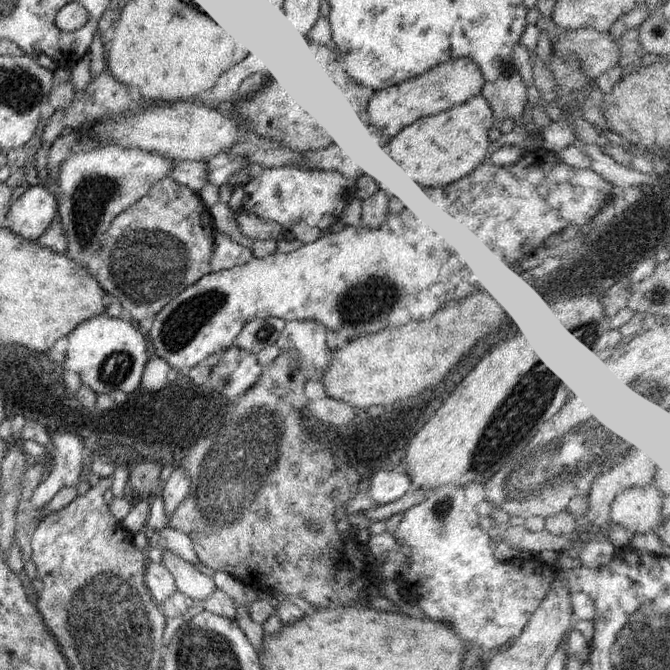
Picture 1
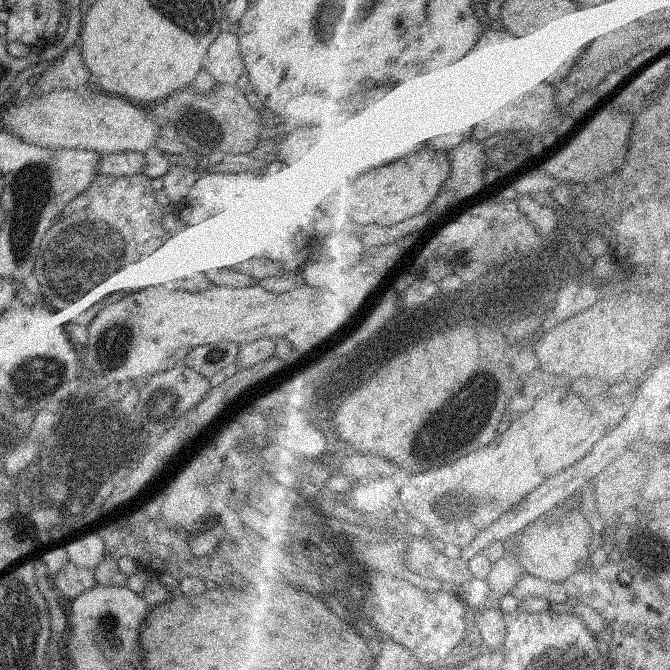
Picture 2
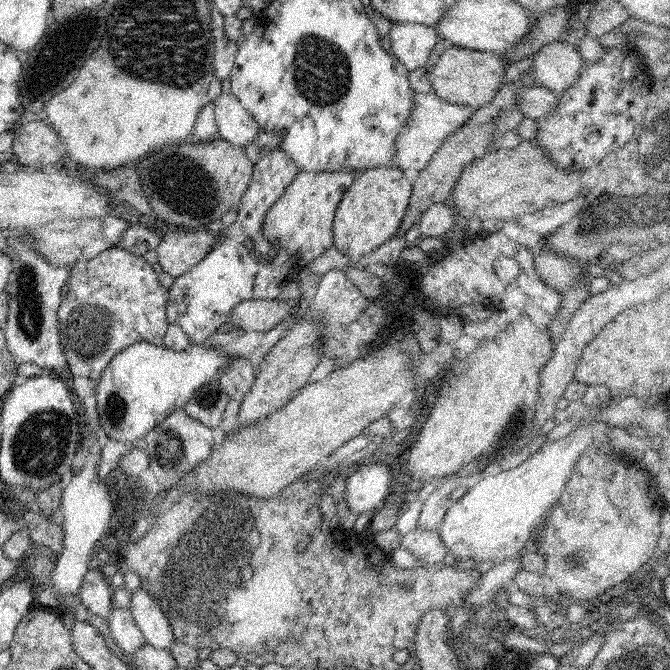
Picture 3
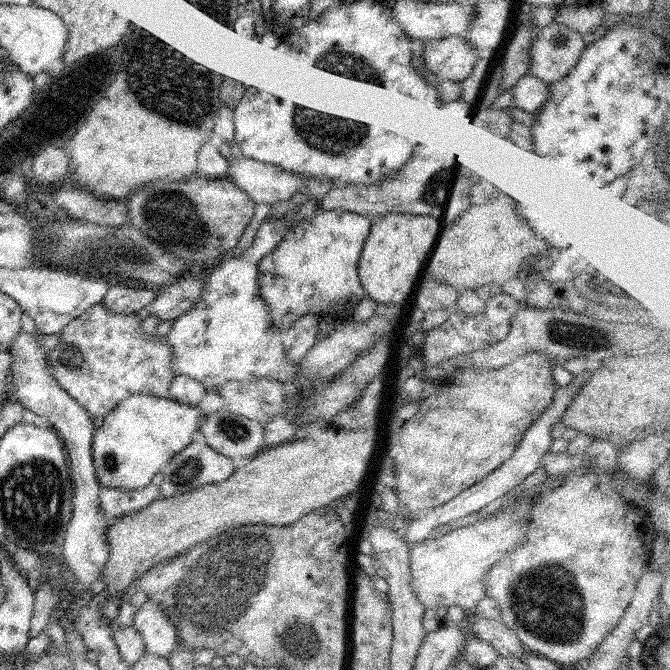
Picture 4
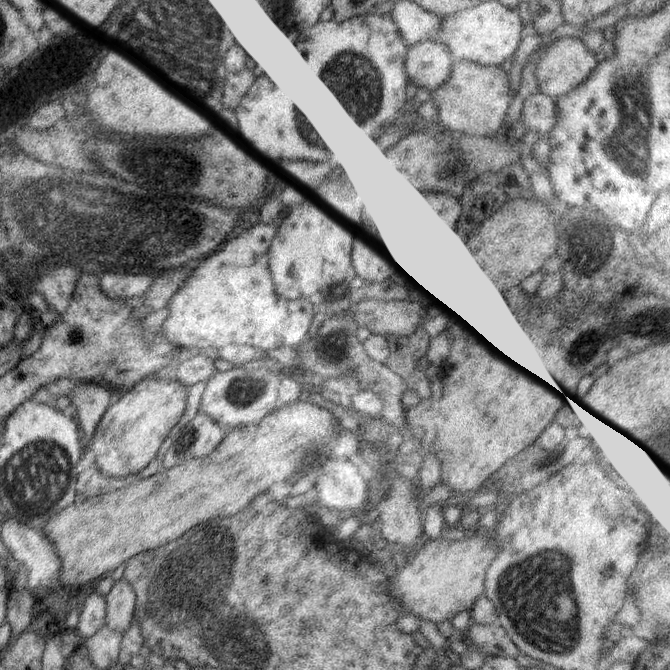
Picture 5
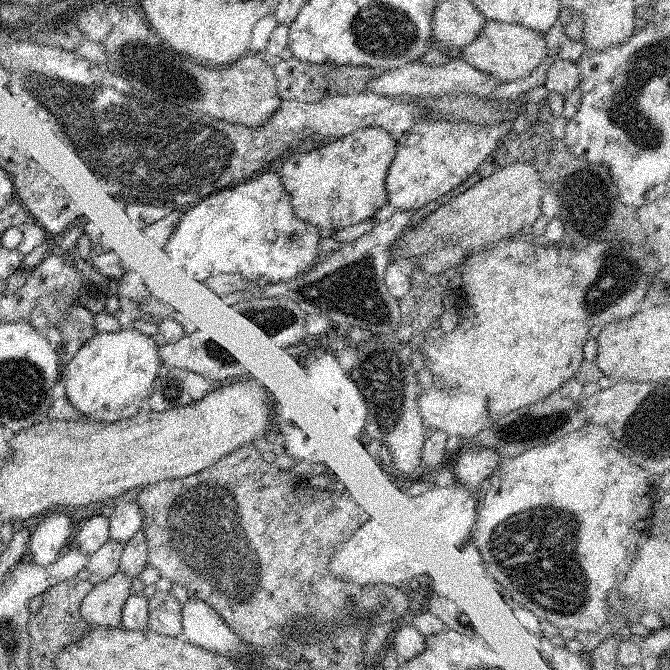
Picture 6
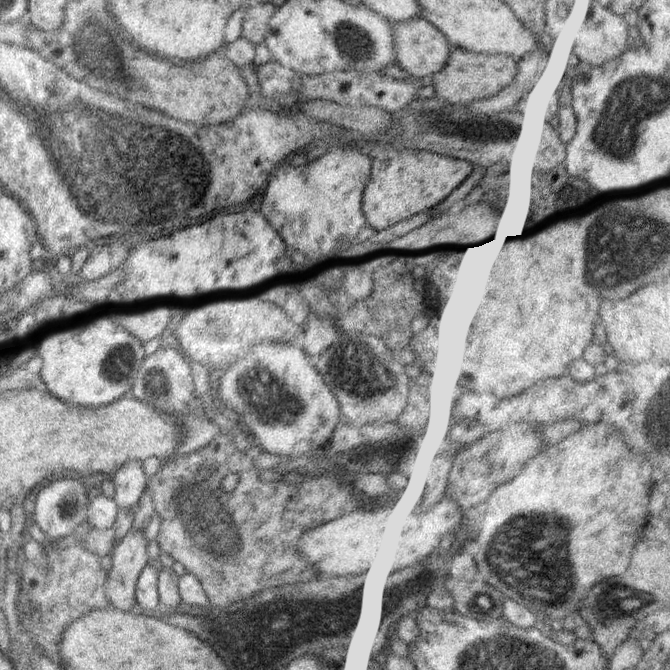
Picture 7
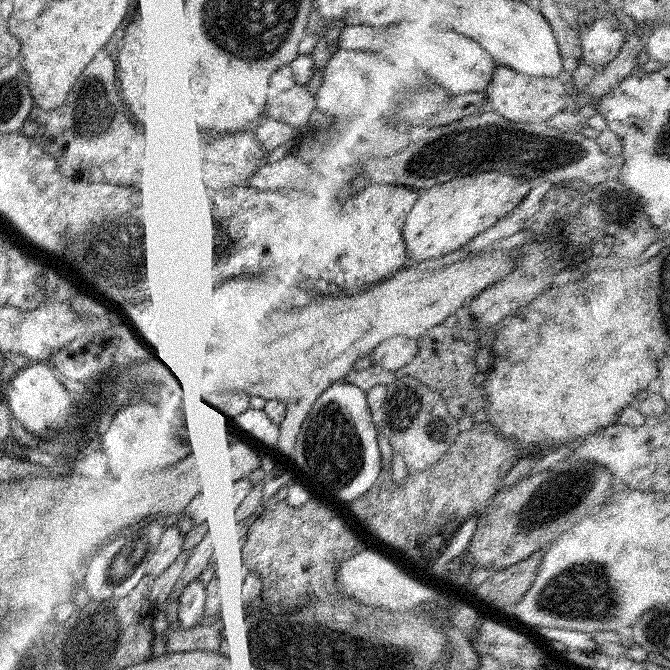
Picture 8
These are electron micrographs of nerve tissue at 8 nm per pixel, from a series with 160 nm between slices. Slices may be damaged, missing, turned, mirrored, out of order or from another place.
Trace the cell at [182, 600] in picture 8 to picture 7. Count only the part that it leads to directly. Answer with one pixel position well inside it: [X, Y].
[147, 594]

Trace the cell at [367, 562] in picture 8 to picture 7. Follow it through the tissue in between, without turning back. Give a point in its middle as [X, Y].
[368, 539]

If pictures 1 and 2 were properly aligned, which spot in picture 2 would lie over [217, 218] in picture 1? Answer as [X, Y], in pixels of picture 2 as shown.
[164, 205]

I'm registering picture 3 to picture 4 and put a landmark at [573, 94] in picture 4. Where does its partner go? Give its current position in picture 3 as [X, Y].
[558, 95]

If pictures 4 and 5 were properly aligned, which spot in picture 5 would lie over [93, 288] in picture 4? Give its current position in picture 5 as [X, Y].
[94, 257]

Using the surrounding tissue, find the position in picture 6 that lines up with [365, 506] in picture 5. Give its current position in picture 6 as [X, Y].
[372, 443]

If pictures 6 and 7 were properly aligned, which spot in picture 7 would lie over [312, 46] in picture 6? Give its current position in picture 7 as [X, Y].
[287, 55]

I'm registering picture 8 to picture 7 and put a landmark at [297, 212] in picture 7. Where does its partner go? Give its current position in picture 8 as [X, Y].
[332, 252]

